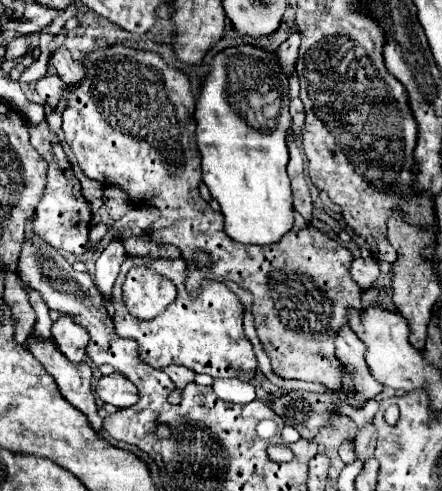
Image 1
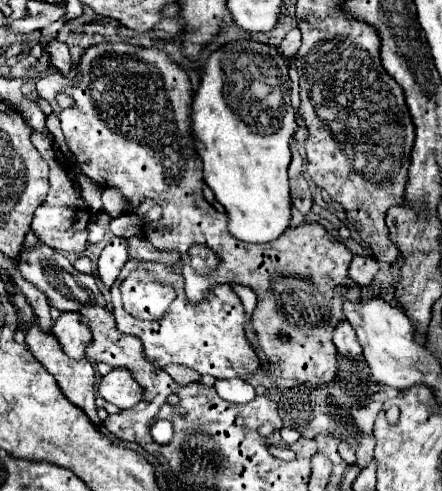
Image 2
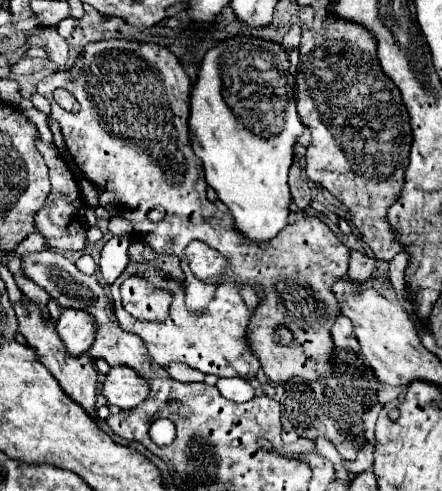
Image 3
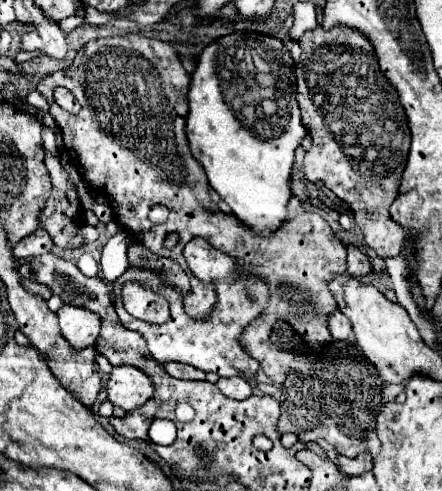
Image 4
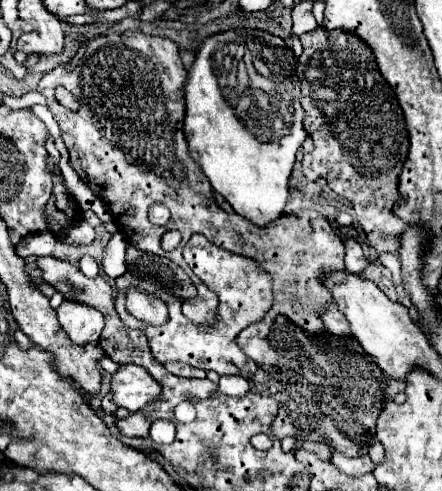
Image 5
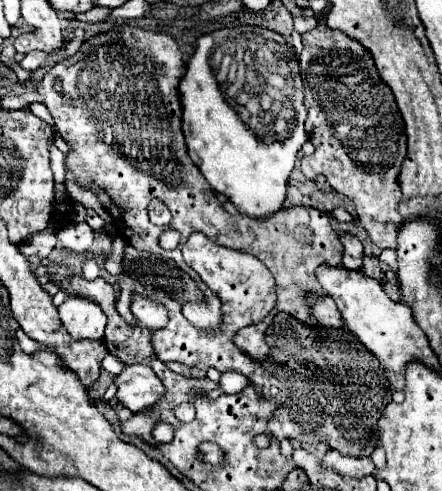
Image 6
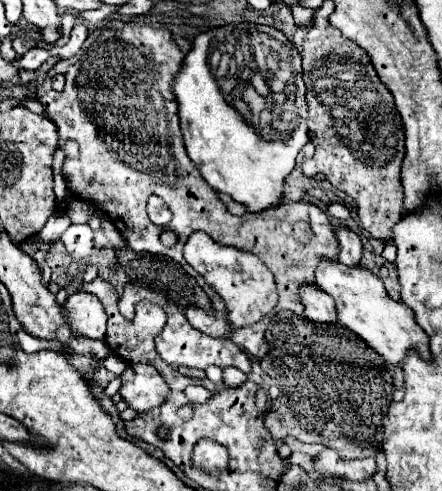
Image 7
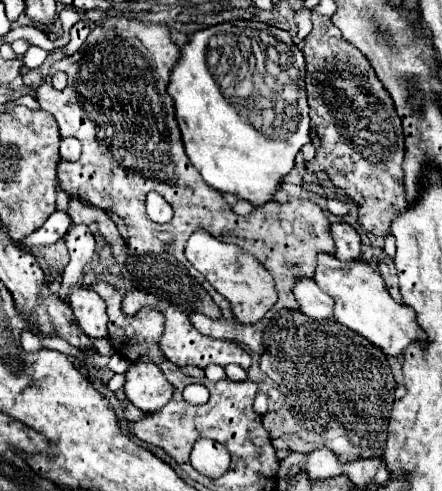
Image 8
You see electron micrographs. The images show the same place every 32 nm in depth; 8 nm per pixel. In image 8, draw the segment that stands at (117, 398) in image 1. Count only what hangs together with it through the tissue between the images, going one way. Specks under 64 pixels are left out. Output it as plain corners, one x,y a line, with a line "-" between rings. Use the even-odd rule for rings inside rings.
132,364
126,372
126,398
144,412
156,412
174,396
174,386
166,380
158,364

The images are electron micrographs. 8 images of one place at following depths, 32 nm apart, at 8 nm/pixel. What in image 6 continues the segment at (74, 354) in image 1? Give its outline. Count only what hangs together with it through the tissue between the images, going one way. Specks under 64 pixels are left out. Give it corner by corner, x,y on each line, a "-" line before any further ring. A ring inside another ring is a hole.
68,296
64,304
58,306
58,312
62,324
72,334
74,340
82,338
102,340
106,328
106,316
94,300
86,296

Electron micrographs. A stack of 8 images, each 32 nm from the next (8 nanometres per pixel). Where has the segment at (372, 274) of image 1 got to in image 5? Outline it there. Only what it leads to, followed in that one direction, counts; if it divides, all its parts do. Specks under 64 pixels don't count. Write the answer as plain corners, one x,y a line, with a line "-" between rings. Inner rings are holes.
342,238
342,242
346,246
346,258
344,258
346,270
352,274
362,274
366,268
366,258
362,254
360,242
356,238

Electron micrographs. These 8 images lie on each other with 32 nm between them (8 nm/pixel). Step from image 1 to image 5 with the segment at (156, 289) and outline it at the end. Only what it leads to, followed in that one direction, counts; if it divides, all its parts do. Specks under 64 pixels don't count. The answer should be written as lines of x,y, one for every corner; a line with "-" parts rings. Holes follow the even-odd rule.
128,290
128,312
132,312
138,320
150,326
162,326
168,322
168,308
162,300
140,292
140,290

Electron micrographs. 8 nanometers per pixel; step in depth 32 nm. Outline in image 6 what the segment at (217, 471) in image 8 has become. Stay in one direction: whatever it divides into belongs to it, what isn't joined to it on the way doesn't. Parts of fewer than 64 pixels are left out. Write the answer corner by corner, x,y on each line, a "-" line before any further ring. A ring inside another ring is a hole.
202,442
200,448
198,448
198,458
200,462
204,464
210,464
210,466
222,466
224,458
222,458
222,450
220,446
216,446
214,442

